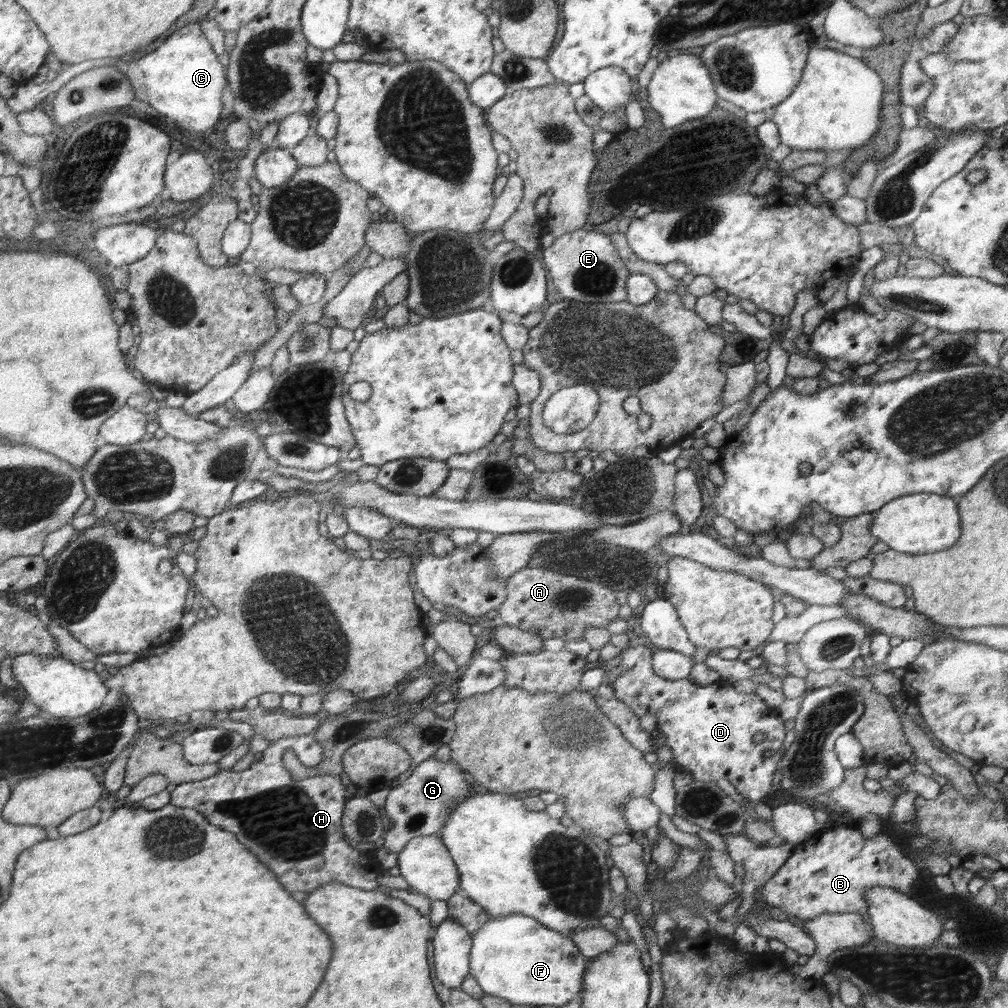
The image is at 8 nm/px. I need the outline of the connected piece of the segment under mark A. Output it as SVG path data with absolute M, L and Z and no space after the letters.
M525 567L507 579L507 586L509 596L497 610L495 623L520 628L543 640L562 638L573 641L583 638L589 629L607 627L618 618L620 604L616 602L616 594L596 582L562 576L554 570Z

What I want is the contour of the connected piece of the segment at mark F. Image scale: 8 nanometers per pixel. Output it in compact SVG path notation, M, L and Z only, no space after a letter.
M524 914L490 917L485 927L472 935L473 950L469 973L485 994L499 996L513 1005L562 1007L584 988L585 955L567 934L551 930Z

